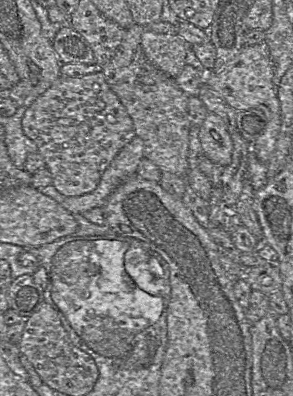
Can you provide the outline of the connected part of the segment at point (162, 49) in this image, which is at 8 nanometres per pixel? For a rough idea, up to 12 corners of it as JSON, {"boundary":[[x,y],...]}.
{"boundary":[[145,30],[149,62],[172,78],[186,65],[190,44],[177,33]]}

